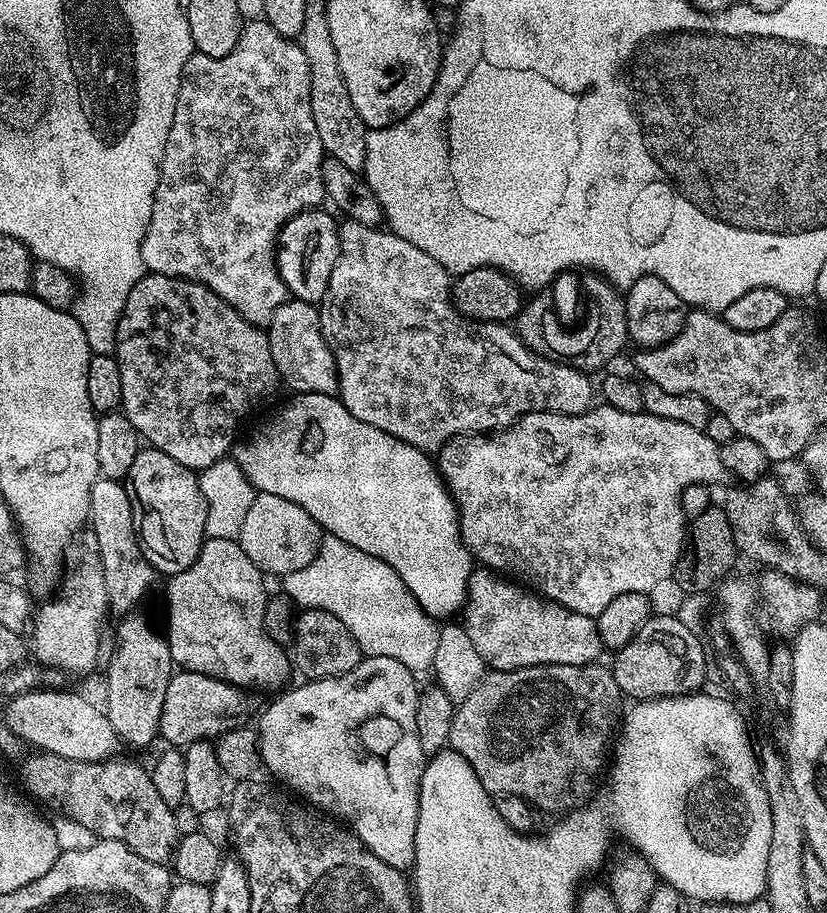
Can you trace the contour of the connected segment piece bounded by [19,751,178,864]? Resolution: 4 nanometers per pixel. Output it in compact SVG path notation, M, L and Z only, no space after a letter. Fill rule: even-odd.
M42 751L32 755L36 756L26 757L20 768L19 783L22 788L24 783L23 791L37 805L45 804L60 812L56 814L63 819L86 826L86 830L101 840L122 842L134 850L134 854L155 864L164 864L171 857L178 839L174 809L162 802L151 771L145 765L143 768L132 760L121 758L78 762Z

